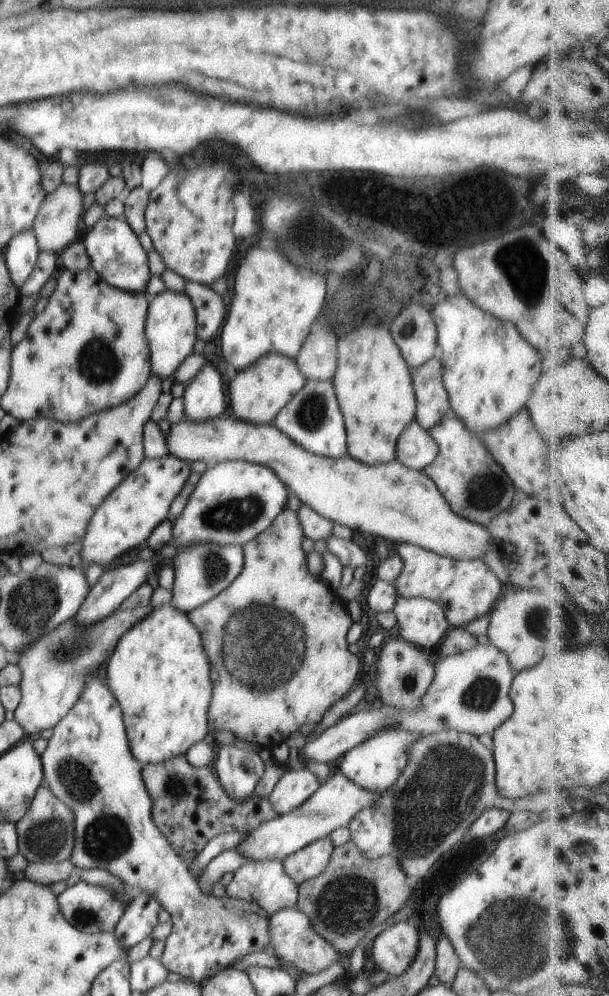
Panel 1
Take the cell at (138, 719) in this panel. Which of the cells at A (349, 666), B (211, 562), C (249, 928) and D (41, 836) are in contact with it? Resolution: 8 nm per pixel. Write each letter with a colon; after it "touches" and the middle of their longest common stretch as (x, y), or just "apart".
A: touches (209, 672)
B: touches (177, 610)
C: touches (123, 724)
D: apart

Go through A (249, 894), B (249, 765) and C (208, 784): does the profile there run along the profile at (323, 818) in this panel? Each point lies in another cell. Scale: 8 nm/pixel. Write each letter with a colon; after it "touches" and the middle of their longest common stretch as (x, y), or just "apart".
A: touches (265, 859)
B: apart
C: touches (261, 823)

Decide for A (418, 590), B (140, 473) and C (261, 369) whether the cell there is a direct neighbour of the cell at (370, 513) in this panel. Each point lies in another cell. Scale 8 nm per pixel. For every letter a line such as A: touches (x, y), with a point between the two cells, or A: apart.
A: touches (440, 555)
B: touches (180, 458)
C: touches (253, 423)

